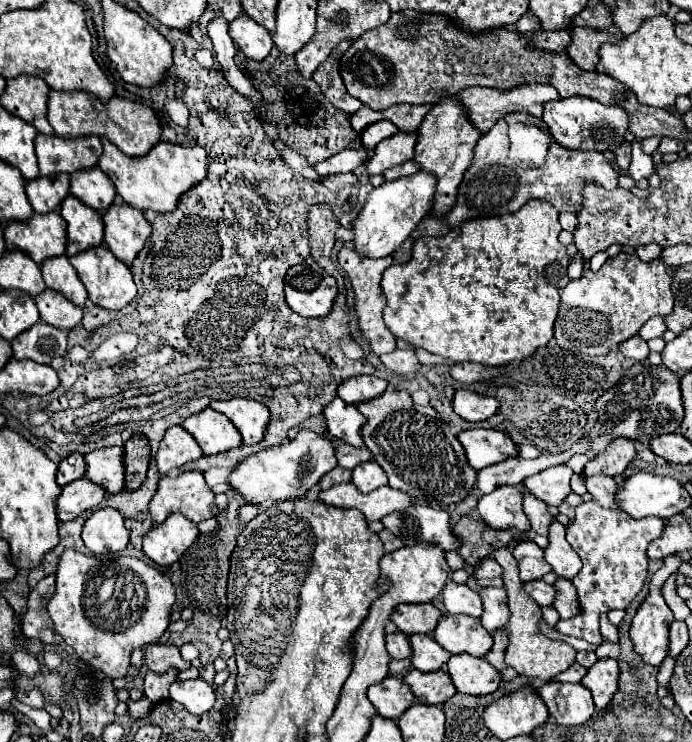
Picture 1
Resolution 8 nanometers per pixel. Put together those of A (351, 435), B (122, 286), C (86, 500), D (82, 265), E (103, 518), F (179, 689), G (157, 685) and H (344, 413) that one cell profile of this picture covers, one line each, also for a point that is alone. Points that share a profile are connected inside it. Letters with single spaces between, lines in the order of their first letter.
A H
B D
C
E
F
G

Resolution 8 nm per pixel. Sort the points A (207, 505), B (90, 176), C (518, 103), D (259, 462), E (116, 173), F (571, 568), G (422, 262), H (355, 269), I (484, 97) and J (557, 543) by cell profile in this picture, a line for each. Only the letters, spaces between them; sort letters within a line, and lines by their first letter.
A
B
C I
D
E
F J
G
H

